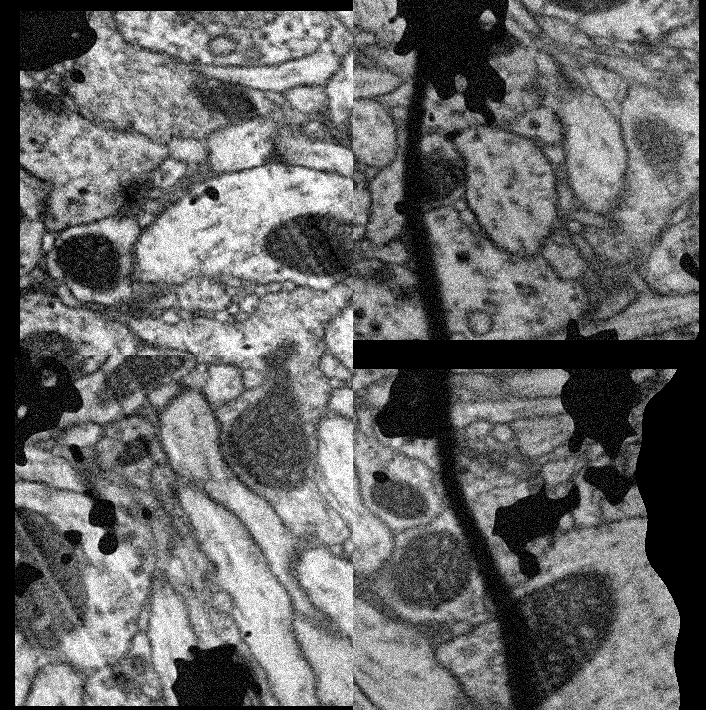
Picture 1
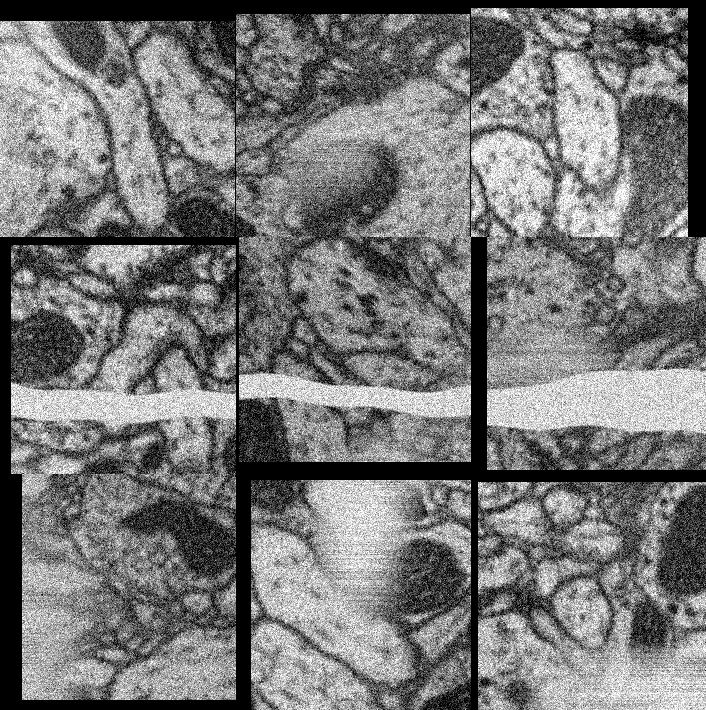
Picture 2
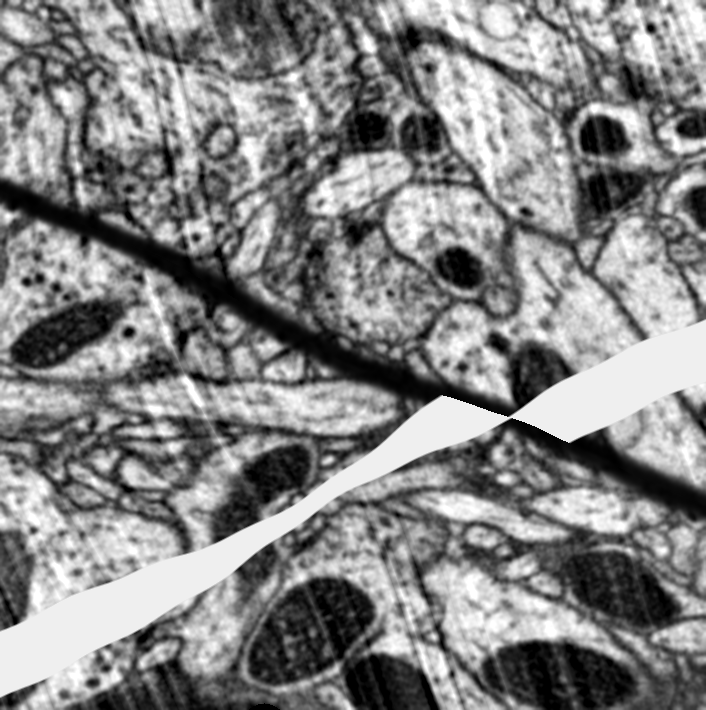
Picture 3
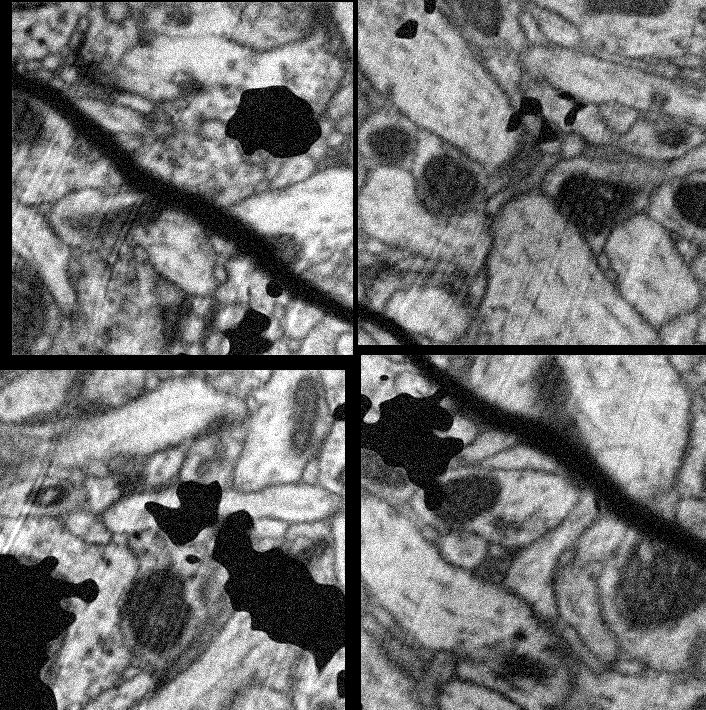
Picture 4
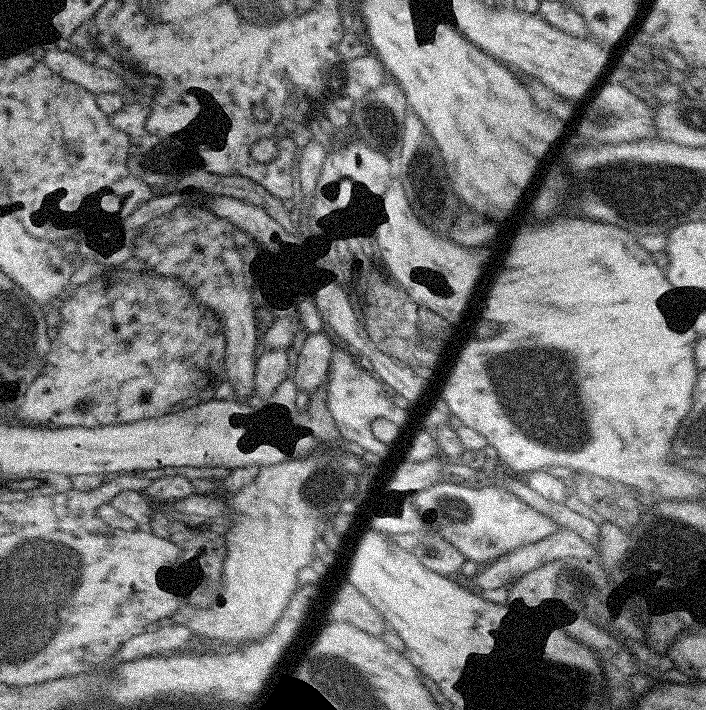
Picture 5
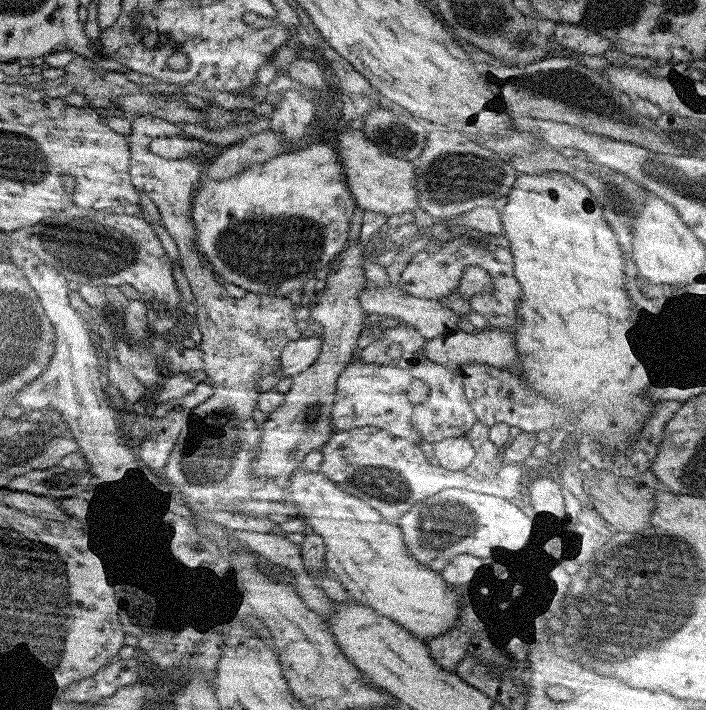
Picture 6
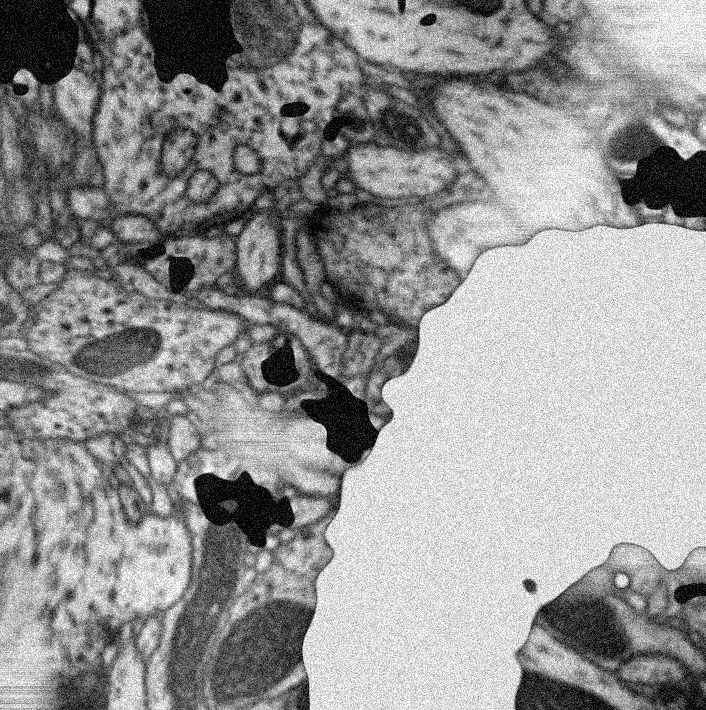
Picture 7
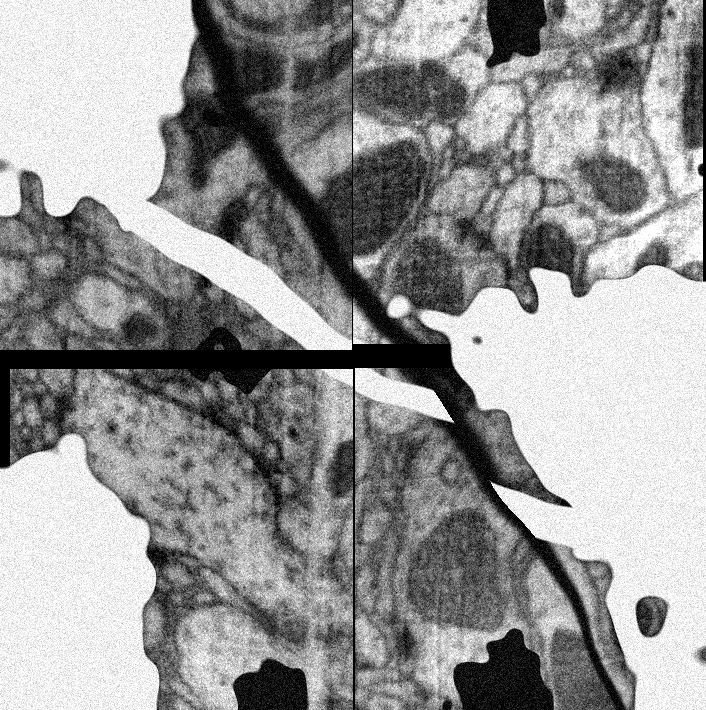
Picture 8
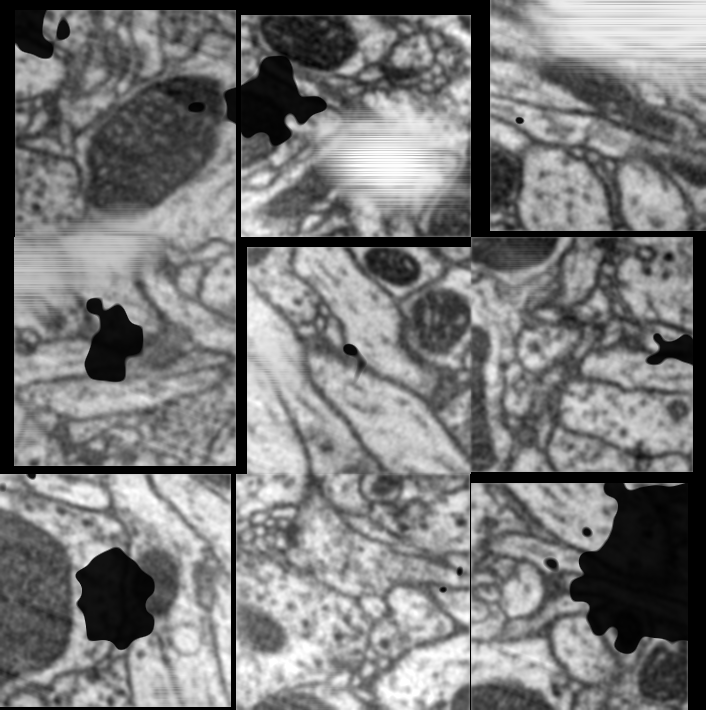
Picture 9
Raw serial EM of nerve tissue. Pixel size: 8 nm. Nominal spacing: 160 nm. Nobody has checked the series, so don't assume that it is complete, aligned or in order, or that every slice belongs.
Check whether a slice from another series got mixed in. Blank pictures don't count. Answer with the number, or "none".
8

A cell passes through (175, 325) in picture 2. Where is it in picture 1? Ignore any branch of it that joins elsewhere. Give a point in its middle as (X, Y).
(112, 393)

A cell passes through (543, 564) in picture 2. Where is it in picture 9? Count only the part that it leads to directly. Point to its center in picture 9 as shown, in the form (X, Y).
(502, 134)

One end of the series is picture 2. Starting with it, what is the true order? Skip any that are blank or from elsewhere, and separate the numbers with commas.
2, 1, 9, 6, 4, 5, 3, 7

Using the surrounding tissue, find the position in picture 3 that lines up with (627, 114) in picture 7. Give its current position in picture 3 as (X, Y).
(602, 120)

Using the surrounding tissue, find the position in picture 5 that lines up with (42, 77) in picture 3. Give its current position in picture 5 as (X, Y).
(78, 104)

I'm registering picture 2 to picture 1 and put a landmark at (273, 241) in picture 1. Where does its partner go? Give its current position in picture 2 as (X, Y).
(484, 688)

